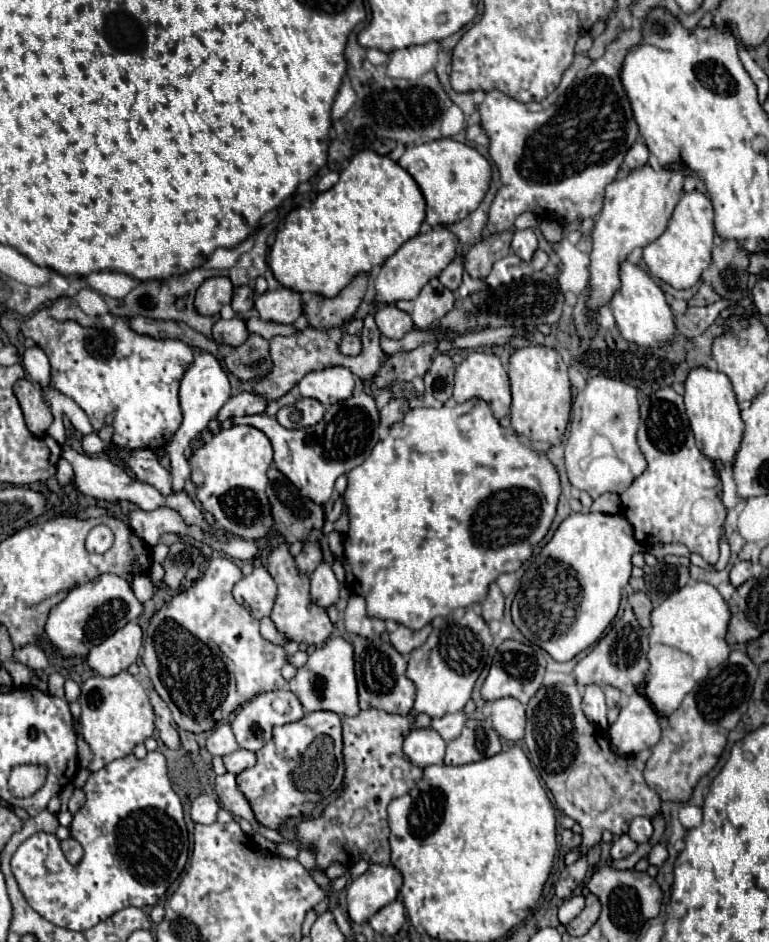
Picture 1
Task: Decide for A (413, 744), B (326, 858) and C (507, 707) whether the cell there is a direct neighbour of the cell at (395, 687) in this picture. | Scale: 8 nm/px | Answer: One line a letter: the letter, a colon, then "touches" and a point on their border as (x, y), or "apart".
A: apart
B: touches (386, 711)
C: apart

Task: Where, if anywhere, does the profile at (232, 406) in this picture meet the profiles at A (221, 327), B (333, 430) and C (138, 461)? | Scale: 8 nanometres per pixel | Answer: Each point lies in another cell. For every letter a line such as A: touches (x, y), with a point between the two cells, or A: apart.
A: apart
B: touches (247, 414)
C: apart

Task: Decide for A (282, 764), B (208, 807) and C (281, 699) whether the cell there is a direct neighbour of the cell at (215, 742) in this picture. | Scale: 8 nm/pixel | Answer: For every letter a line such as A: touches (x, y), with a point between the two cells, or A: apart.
A: apart
B: apart
C: touches (233, 735)

